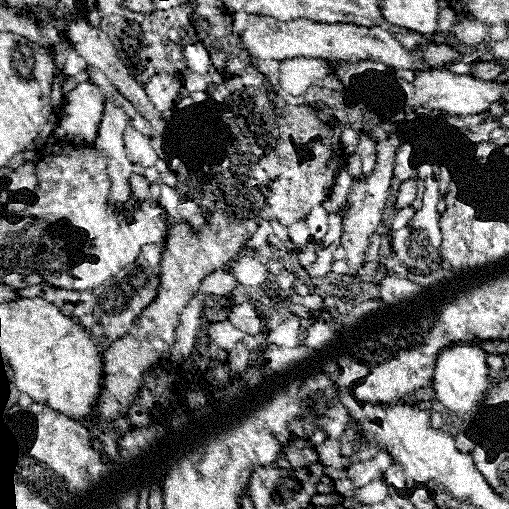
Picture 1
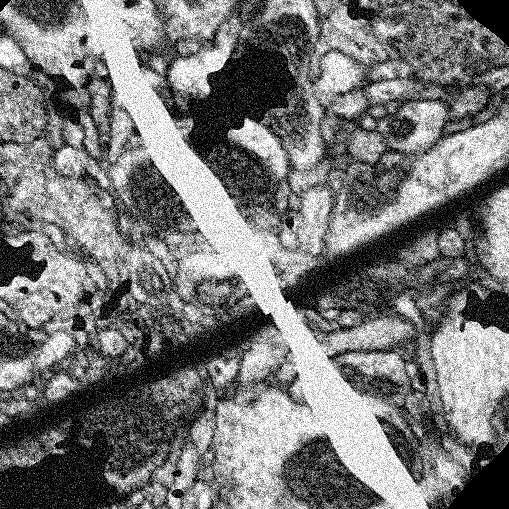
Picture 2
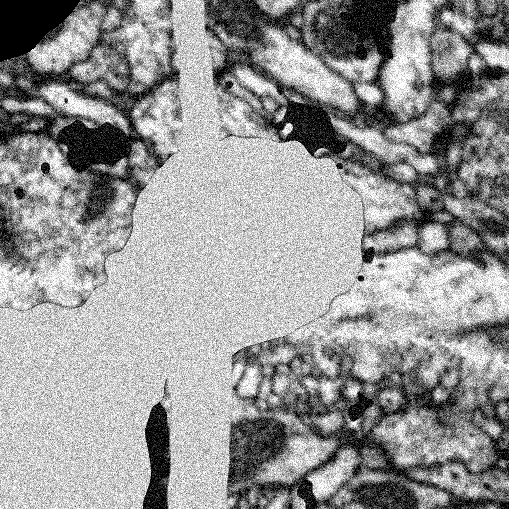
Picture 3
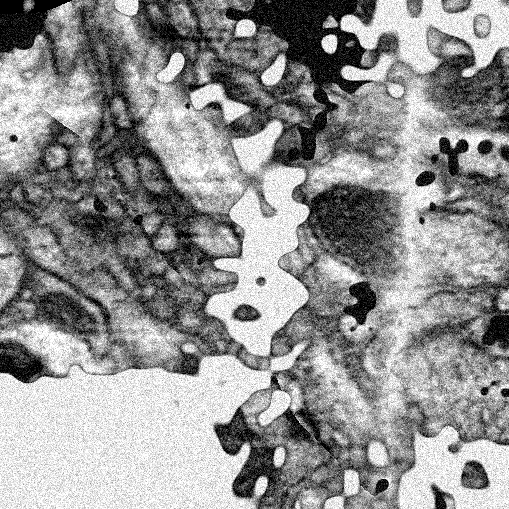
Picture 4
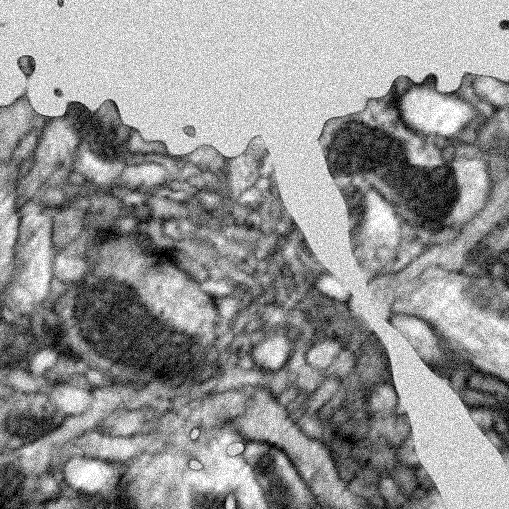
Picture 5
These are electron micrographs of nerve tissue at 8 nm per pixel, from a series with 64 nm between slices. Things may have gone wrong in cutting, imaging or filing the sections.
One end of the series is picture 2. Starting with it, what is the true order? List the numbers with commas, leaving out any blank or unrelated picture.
2, 5, 1, 4, 3

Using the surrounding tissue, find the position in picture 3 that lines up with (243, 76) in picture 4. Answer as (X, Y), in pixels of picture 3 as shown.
(483, 207)

